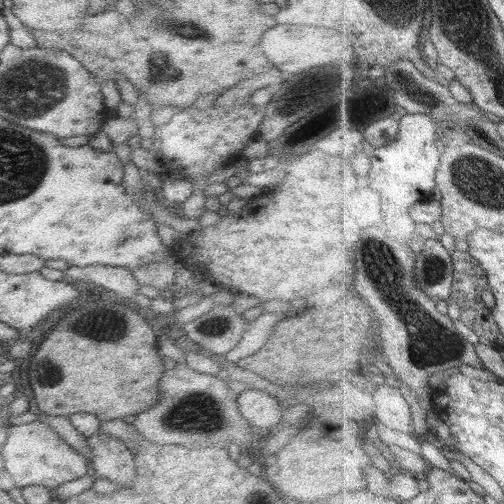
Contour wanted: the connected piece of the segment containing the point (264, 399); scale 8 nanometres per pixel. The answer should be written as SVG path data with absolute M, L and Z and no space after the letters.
M253 385L250 388L241 389L245 392L237 392L235 390L235 398L239 404L239 413L251 426L259 428L262 434L269 434L269 430L277 430L277 420L279 420L279 406L273 400L273 396L259 392L259 389L254 389Z

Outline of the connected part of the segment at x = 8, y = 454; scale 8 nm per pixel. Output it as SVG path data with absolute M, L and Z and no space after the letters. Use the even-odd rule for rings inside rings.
M40 420L9 426L7 437L1 445L4 470L14 482L14 486L43 486L51 492L69 480L81 478L90 473L89 457L71 448L48 426Z

